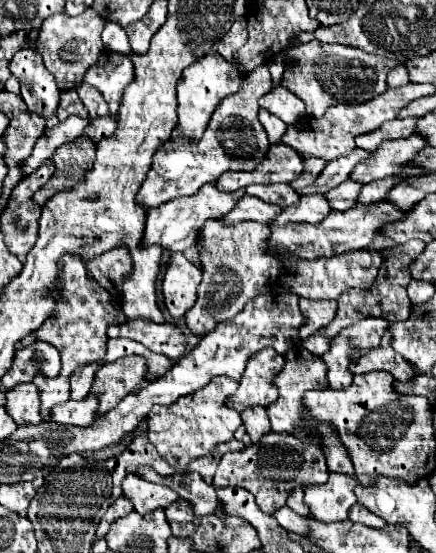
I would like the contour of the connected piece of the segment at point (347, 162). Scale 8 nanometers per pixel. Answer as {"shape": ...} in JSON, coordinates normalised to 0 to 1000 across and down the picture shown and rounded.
{"shape":[[[812,269],[803,280],[784,280],[757,295],[748,295],[743,309],[729,316],[729,324],[720,327],[720,338],[697,338],[693,345],[683,345],[688,353],[706,353],[706,349],[734,349],[743,353],[748,345],[775,338],[784,327],[798,324],[803,309],[817,302],[817,295],[826,295],[830,288],[839,288],[849,277],[835,269]]]}

